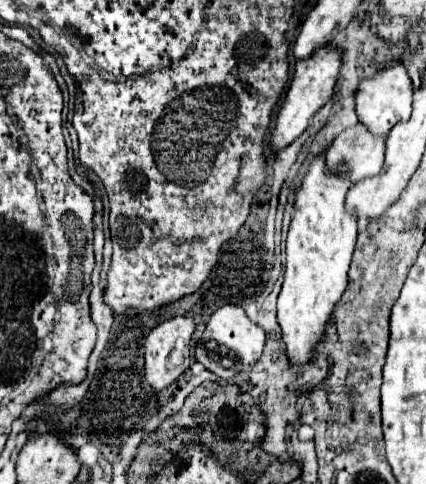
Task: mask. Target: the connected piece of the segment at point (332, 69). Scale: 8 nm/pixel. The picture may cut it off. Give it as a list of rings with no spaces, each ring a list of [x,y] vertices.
[[[328,45],[324,49],[318,49],[310,59],[296,63],[290,87],[286,91],[286,99],[280,105],[280,111],[278,111],[278,117],[276,117],[276,127],[270,133],[270,147],[272,147],[274,153],[286,149],[296,137],[300,137],[306,131],[312,115],[318,113],[320,107],[324,107],[330,101],[330,97],[334,93],[334,85],[338,81],[340,65],[342,65],[340,49],[334,49],[332,45]]]

